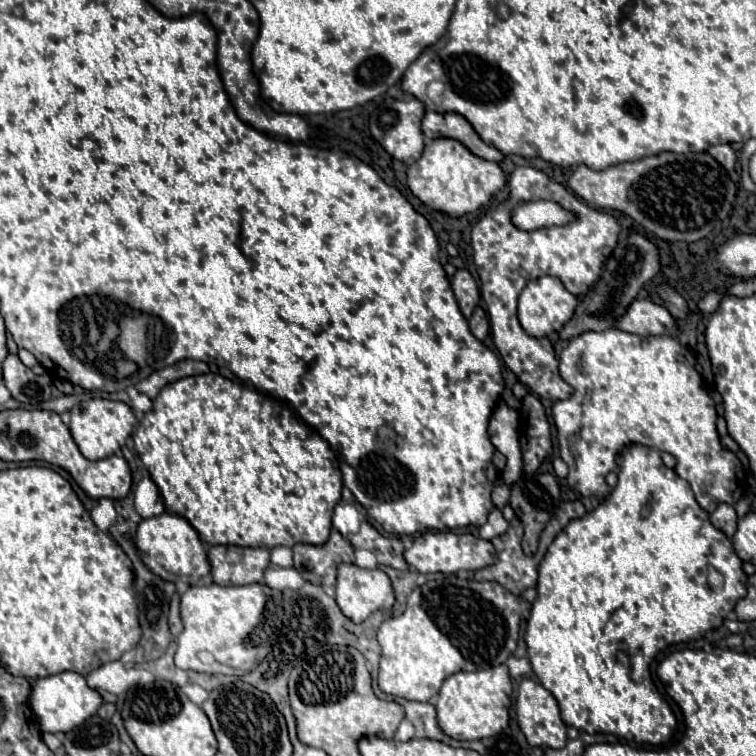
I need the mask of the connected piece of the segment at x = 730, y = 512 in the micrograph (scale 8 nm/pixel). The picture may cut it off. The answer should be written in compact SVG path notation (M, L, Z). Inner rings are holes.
M722 503L722 505L710 515L710 519L712 519L712 523L714 523L720 531L724 531L728 537L732 537L732 535L736 533L738 517L736 517L736 511L734 511L732 505Z

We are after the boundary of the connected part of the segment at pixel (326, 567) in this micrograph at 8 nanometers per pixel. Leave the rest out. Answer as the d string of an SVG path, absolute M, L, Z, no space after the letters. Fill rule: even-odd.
M332 529L330 539L324 545L304 545L296 543L294 551L294 569L312 585L334 585L338 563L354 561L354 547Z

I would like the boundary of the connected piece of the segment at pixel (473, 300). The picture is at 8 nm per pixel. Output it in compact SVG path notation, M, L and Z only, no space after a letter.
M458 269L452 277L451 287L454 289L456 299L458 299L460 311L464 313L464 317L470 317L474 307L480 301L480 291L478 291L478 285L476 285L474 277L470 275L470 271Z

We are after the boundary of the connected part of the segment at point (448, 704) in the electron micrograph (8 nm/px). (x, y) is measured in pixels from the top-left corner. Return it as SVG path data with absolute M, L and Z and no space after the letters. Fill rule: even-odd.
M506 665L482 669L482 671L460 671L448 677L440 689L436 711L438 711L438 725L446 735L458 741L472 741L498 735L502 729L508 727L508 705L512 695L510 673Z

